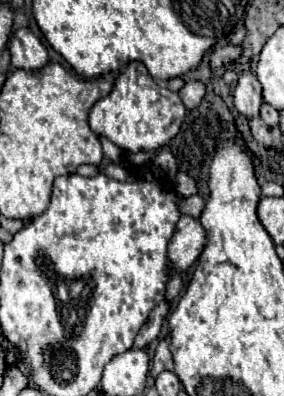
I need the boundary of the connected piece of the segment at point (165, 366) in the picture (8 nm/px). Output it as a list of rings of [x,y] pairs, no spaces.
[[[162,338],[156,348],[156,354],[154,354],[152,372],[160,374],[162,370],[172,370],[172,368],[174,368],[174,362],[172,362],[172,354],[170,354],[170,344],[168,344],[168,338]]]

